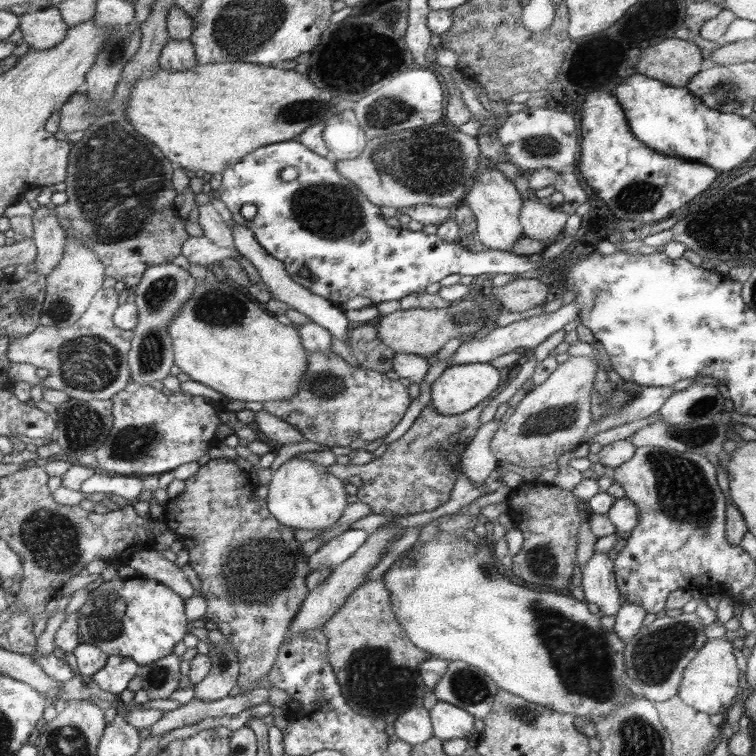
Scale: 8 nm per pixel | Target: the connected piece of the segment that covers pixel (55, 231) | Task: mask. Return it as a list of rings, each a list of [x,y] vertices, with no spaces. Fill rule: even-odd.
[[[40,205],[34,209],[32,222],[34,222],[34,235],[32,240],[38,249],[38,256],[35,259],[37,270],[45,277],[52,272],[63,258],[64,245],[66,244],[66,233],[64,228],[58,224],[54,216],[52,205]]]

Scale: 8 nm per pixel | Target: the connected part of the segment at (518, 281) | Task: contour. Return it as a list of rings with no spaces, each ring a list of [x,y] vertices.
[[[520,276],[504,286],[493,286],[487,292],[495,295],[498,307],[510,312],[524,312],[542,304],[550,294],[550,288],[538,279]]]

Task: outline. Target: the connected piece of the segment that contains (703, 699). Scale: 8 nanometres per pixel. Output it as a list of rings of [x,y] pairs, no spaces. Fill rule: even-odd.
[[[725,637],[708,639],[686,665],[677,695],[686,705],[712,715],[727,712],[728,706],[734,702],[734,696],[738,694],[738,686],[740,670],[734,658],[734,646]]]

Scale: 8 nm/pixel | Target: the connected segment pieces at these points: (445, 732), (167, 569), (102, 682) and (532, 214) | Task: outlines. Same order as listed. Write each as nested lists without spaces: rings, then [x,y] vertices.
[[[437,701],[429,710],[433,726],[433,736],[442,740],[466,739],[466,734],[474,728],[474,716],[454,704]]]
[[[153,547],[136,550],[127,565],[136,570],[137,576],[160,581],[185,599],[194,596],[194,588],[182,569]]]
[[[112,655],[108,656],[104,668],[91,677],[102,690],[116,695],[128,688],[130,680],[138,674],[138,668],[140,666],[135,660],[127,656]]]
[[[528,195],[523,212],[520,214],[520,221],[528,238],[540,240],[544,244],[538,257],[541,257],[554,240],[560,238],[566,220],[568,220],[568,213],[556,210],[548,201]]]

